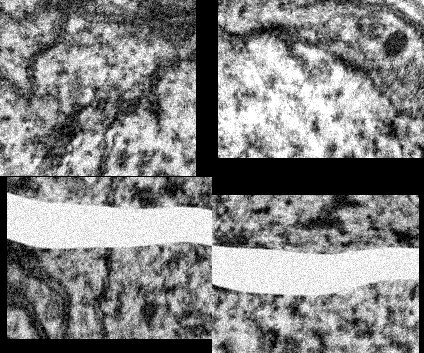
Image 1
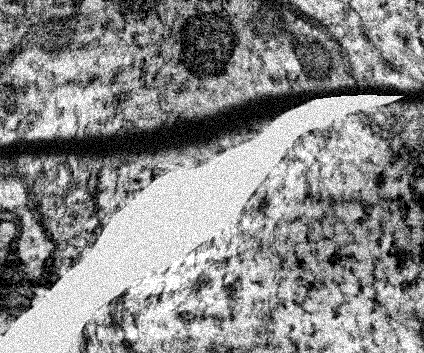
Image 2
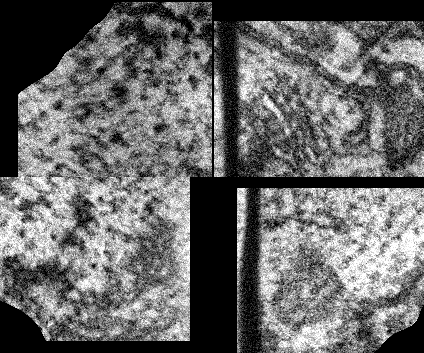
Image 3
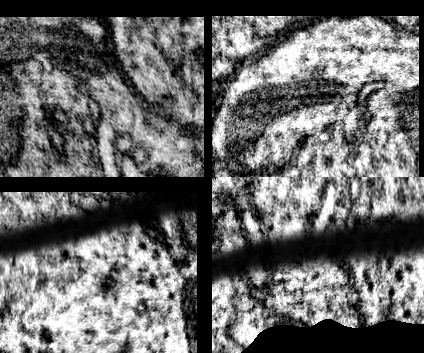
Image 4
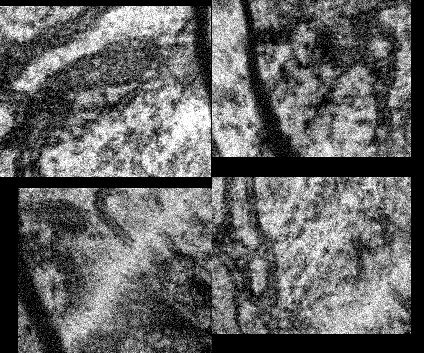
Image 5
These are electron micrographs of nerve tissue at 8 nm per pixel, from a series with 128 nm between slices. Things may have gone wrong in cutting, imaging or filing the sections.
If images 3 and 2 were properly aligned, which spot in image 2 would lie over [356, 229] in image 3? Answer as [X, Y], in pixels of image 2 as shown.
[143, 52]

